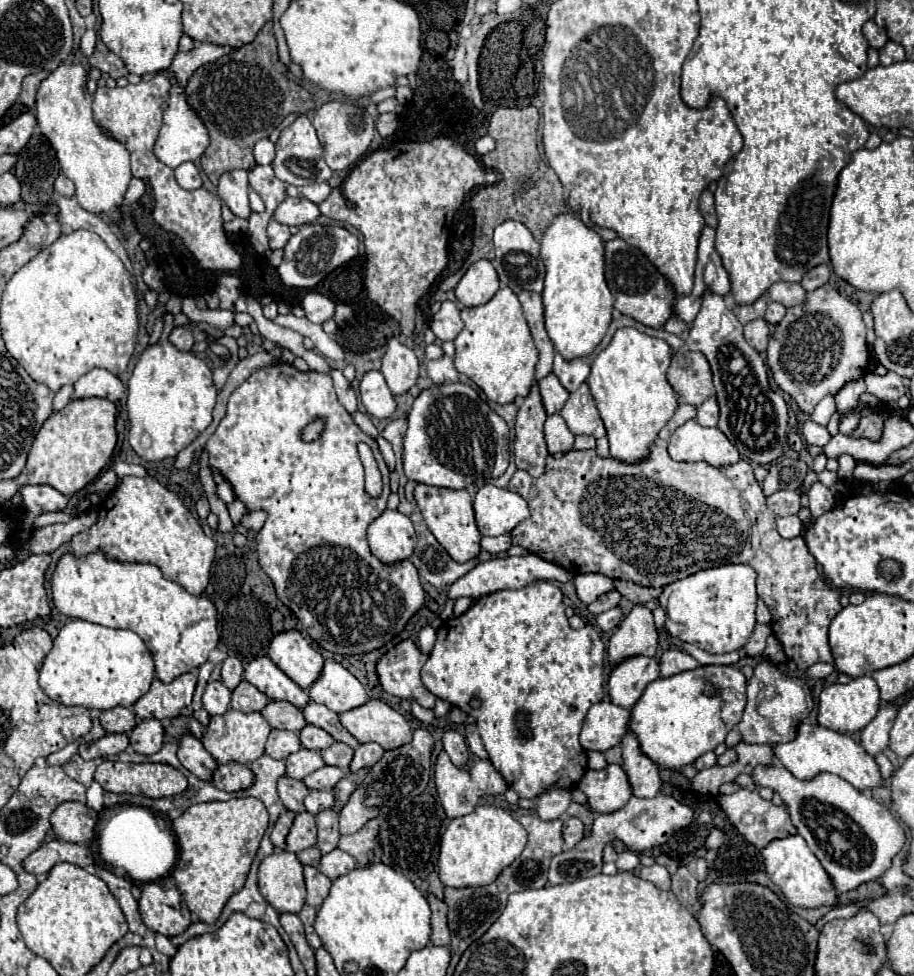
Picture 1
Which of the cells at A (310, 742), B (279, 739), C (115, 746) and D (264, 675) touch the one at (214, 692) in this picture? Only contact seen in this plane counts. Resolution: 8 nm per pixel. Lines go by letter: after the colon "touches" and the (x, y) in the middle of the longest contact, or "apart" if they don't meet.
A: apart
B: apart
C: apart
D: apart

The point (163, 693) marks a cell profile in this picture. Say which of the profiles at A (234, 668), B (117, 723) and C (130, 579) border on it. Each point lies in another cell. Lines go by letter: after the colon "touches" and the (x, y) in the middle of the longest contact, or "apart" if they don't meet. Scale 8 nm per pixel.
A: apart
B: touches (134, 714)
C: touches (174, 677)

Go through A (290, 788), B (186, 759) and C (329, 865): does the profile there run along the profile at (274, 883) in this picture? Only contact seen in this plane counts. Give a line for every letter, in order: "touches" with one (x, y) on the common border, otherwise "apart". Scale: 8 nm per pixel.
A: apart
B: apart
C: apart

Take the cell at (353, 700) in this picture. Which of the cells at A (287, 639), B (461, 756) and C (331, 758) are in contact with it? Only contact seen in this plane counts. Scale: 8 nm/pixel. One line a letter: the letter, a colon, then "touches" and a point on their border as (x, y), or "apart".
A: touches (318, 675)
B: apart
C: apart

